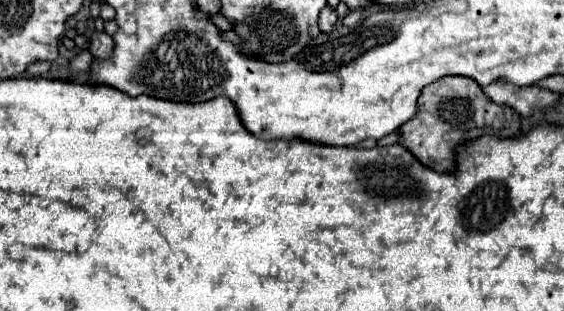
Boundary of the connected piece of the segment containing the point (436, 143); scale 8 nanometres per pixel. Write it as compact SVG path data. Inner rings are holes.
M443 77L427 85L419 97L417 113L399 129L399 145L407 147L425 167L439 173L455 171L455 147L461 141L481 135L517 137L521 117L507 105L497 105L485 97L481 87L469 77Z

